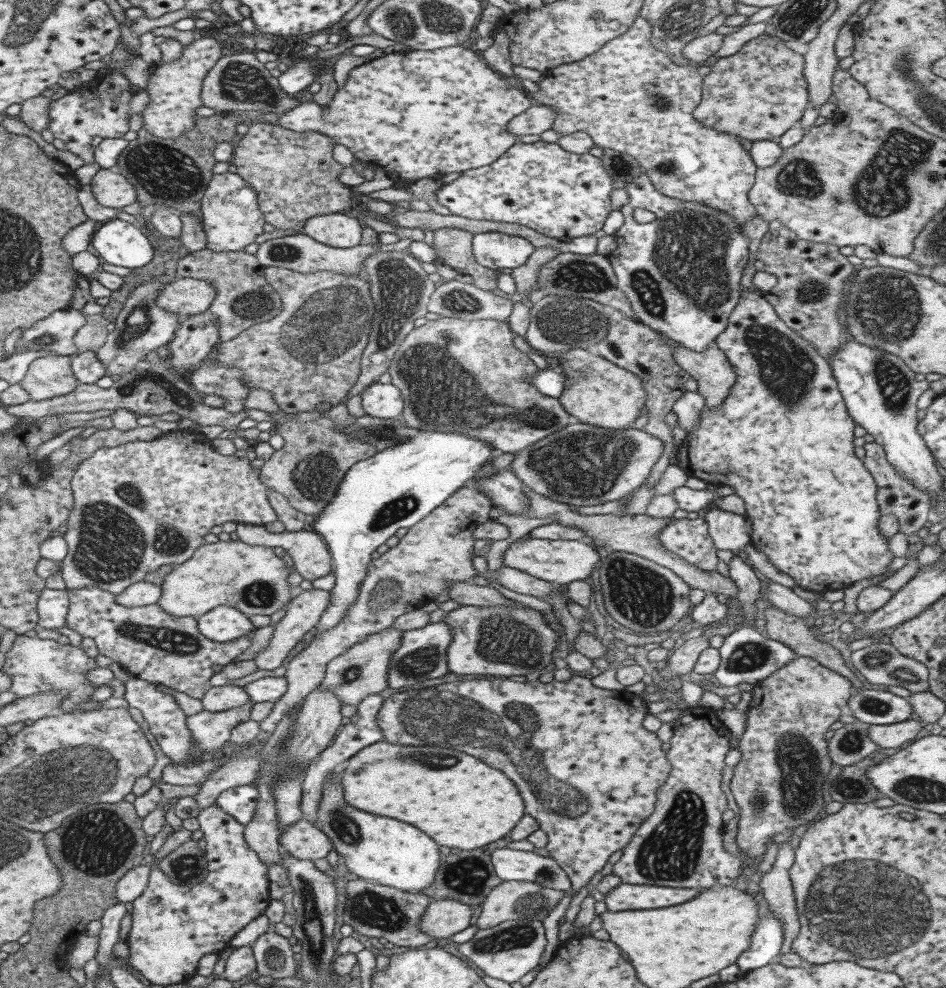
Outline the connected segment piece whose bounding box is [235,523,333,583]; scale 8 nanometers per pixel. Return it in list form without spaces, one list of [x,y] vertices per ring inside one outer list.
[[[237,523],[235,526],[235,534],[237,539],[245,544],[251,546],[263,546],[268,548],[281,548],[285,555],[293,563],[292,571],[296,572],[303,580],[307,580],[310,583],[313,580],[320,579],[325,574],[332,572],[331,554],[325,543],[317,533],[312,532],[310,529],[301,530],[299,532],[279,532],[269,533],[266,532],[263,526],[254,526],[249,524]]]

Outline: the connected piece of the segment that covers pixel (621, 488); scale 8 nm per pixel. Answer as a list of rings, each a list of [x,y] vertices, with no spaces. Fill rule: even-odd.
[[[575,422],[515,452],[507,469],[537,494],[571,507],[589,508],[629,497],[644,483],[663,449],[662,440],[642,429],[615,430]]]

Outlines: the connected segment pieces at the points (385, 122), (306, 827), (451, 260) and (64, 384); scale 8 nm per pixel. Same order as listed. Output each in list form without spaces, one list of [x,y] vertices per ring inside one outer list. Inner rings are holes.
[[[453,46],[435,51],[397,51],[370,60],[348,73],[345,84],[336,90],[327,108],[313,101],[300,103],[277,115],[277,124],[293,132],[320,132],[334,145],[345,146],[363,164],[368,163],[387,172],[390,178],[408,183],[492,164],[518,140],[506,131],[507,122],[531,104],[525,92],[510,87],[499,74],[492,72],[479,53]]]
[[[303,818],[280,832],[278,845],[293,858],[305,861],[323,858],[331,850],[327,836],[315,824]]]
[[[457,228],[432,231],[432,248],[443,264],[473,278],[473,285],[484,291],[495,290],[496,272],[481,267],[472,253],[472,234]]]
[[[55,353],[34,358],[28,364],[23,378],[18,382],[27,393],[28,400],[41,401],[69,394],[79,383],[71,372],[70,359],[70,355],[61,356]]]

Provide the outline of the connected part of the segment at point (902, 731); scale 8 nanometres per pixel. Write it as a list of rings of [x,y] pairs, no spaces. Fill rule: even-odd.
[[[907,719],[898,723],[886,725],[870,725],[868,737],[879,749],[895,748],[915,738],[915,734],[921,730],[923,722],[915,719]]]

